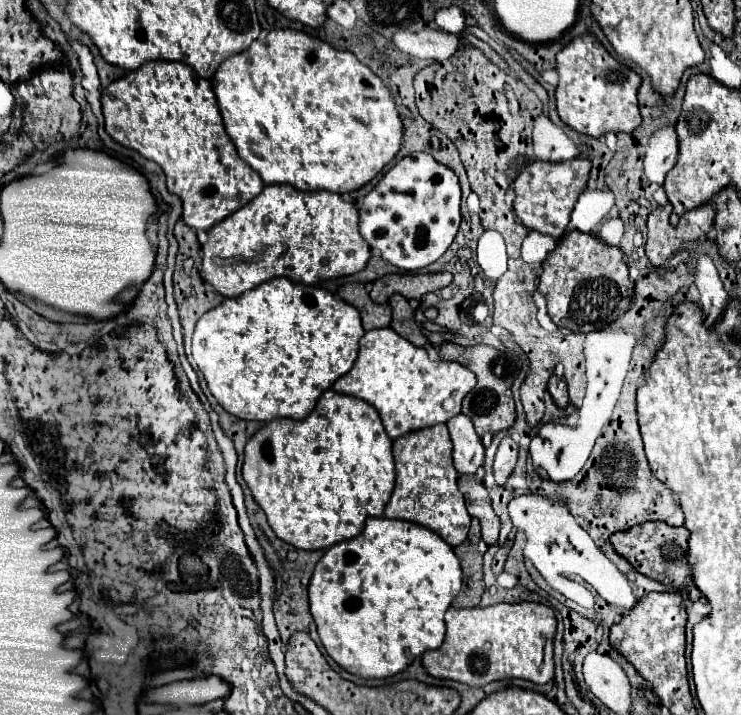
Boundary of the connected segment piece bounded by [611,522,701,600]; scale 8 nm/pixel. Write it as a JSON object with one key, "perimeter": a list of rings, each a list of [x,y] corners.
{"perimeter":[[[645,522],[639,526],[633,526],[625,532],[617,532],[611,536],[611,544],[621,554],[635,570],[641,574],[665,584],[665,586],[675,586],[675,590],[689,594],[693,600],[701,600],[701,592],[693,582],[691,566],[687,562],[687,538],[689,530],[687,528],[673,528],[667,526],[665,522]]]}

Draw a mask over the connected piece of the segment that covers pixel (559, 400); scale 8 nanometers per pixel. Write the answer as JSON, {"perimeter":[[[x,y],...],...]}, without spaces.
{"perimeter":[[[551,374],[549,384],[547,384],[547,390],[549,390],[549,394],[553,396],[553,400],[555,400],[555,404],[557,404],[559,408],[567,408],[567,406],[569,406],[567,386],[565,386],[565,380],[563,380],[563,378]]]}

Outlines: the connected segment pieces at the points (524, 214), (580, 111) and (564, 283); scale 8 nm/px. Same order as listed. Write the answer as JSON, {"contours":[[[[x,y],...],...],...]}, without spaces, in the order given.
{"contours":[[[[573,158],[569,162],[561,164],[545,164],[545,162],[533,162],[527,166],[525,172],[521,172],[515,178],[515,200],[513,208],[521,222],[529,230],[537,230],[541,234],[547,234],[555,240],[559,240],[565,234],[565,228],[569,224],[569,216],[573,210],[573,204],[577,202],[577,196],[585,190],[589,180],[591,162],[587,158]]],[[[583,34],[573,38],[557,54],[557,72],[557,112],[569,128],[577,130],[579,134],[599,138],[607,132],[631,134],[641,124],[637,102],[641,76],[637,76],[637,72],[629,66],[619,64],[595,38],[595,34]]],[[[571,230],[543,262],[539,292],[547,298],[547,314],[559,328],[593,332],[605,328],[629,308],[633,284],[619,248],[601,244],[601,240],[591,234]]]]}

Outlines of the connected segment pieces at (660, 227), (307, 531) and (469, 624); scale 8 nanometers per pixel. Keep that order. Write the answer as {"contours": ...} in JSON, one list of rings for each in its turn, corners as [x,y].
{"contours":[[[[665,204],[657,206],[647,218],[649,238],[645,244],[645,252],[653,266],[661,266],[681,246],[677,228],[669,224],[669,214],[671,214],[671,204]]],[[[327,390],[305,420],[277,418],[265,424],[245,446],[243,480],[263,508],[271,530],[299,550],[327,550],[333,544],[361,534],[367,518],[381,518],[395,486],[391,440],[371,404]]],[[[537,602],[495,604],[487,608],[449,608],[445,614],[447,634],[439,650],[421,656],[423,668],[441,680],[455,680],[481,688],[503,678],[547,684],[553,680],[553,638],[557,620],[551,608]]]]}

